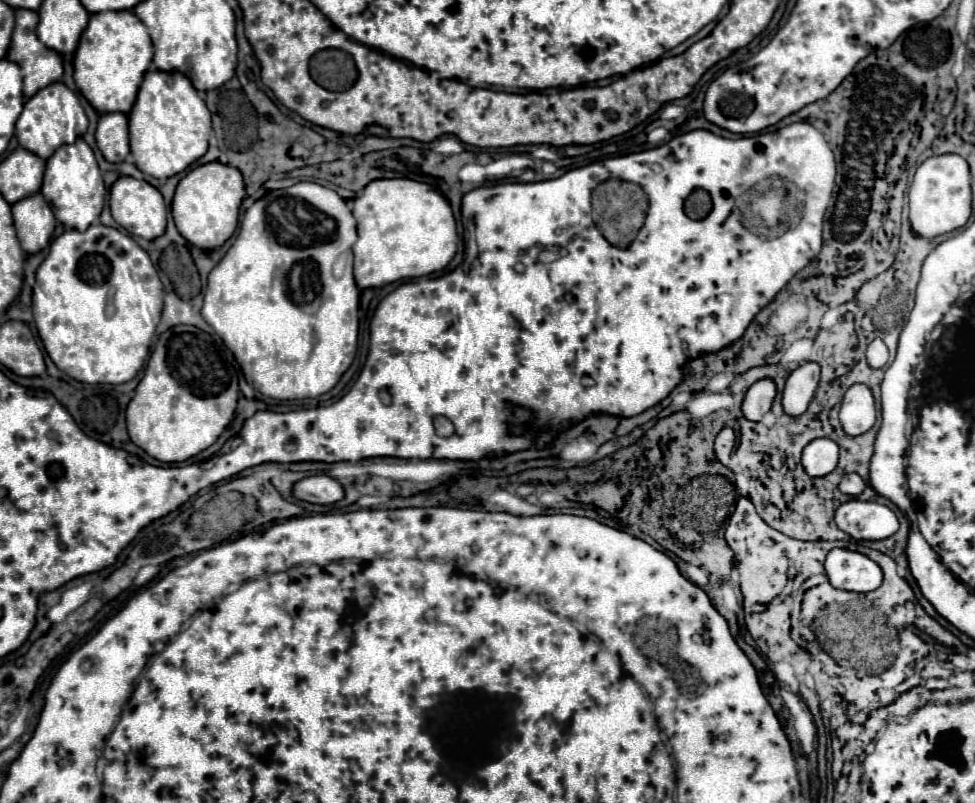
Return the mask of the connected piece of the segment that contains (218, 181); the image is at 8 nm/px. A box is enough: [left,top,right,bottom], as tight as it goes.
[171,161,245,249]

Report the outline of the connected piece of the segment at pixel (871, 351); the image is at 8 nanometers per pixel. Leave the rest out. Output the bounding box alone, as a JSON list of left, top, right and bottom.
[867,339,889,367]

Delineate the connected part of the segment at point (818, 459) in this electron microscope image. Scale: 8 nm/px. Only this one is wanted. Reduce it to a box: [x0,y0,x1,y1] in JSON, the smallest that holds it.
[803,439,839,477]

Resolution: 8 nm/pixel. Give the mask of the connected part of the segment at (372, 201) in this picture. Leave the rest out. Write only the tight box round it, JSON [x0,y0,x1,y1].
[353,177,457,289]

